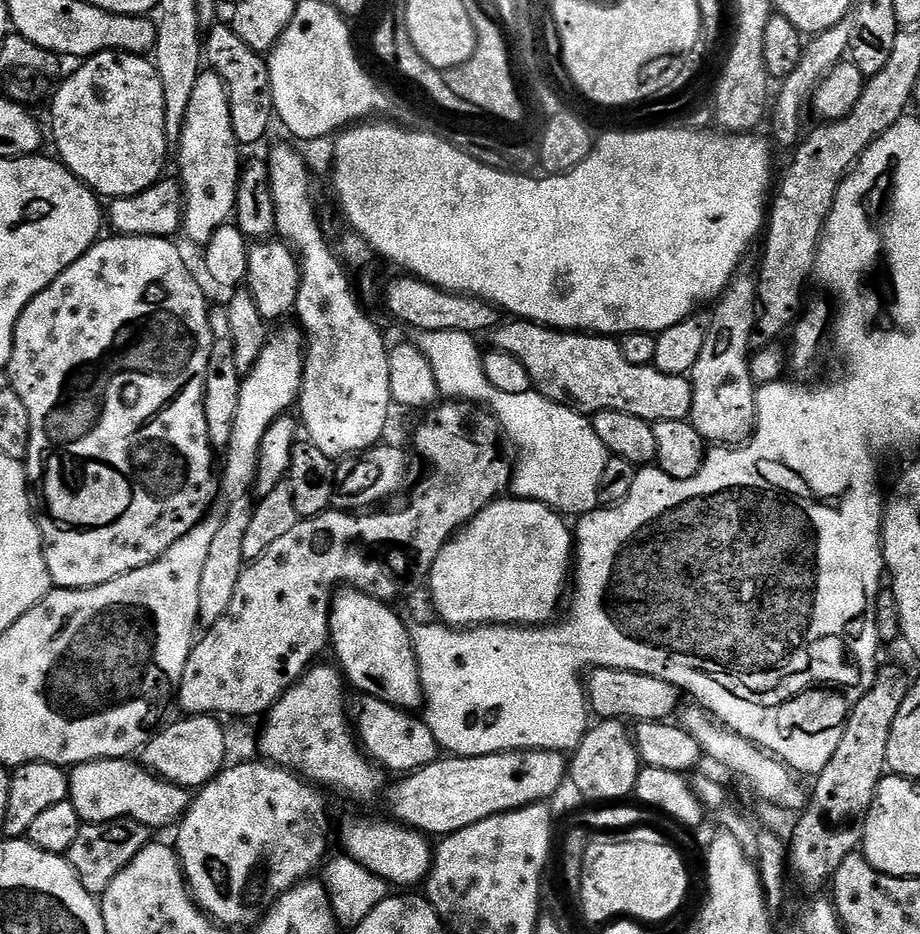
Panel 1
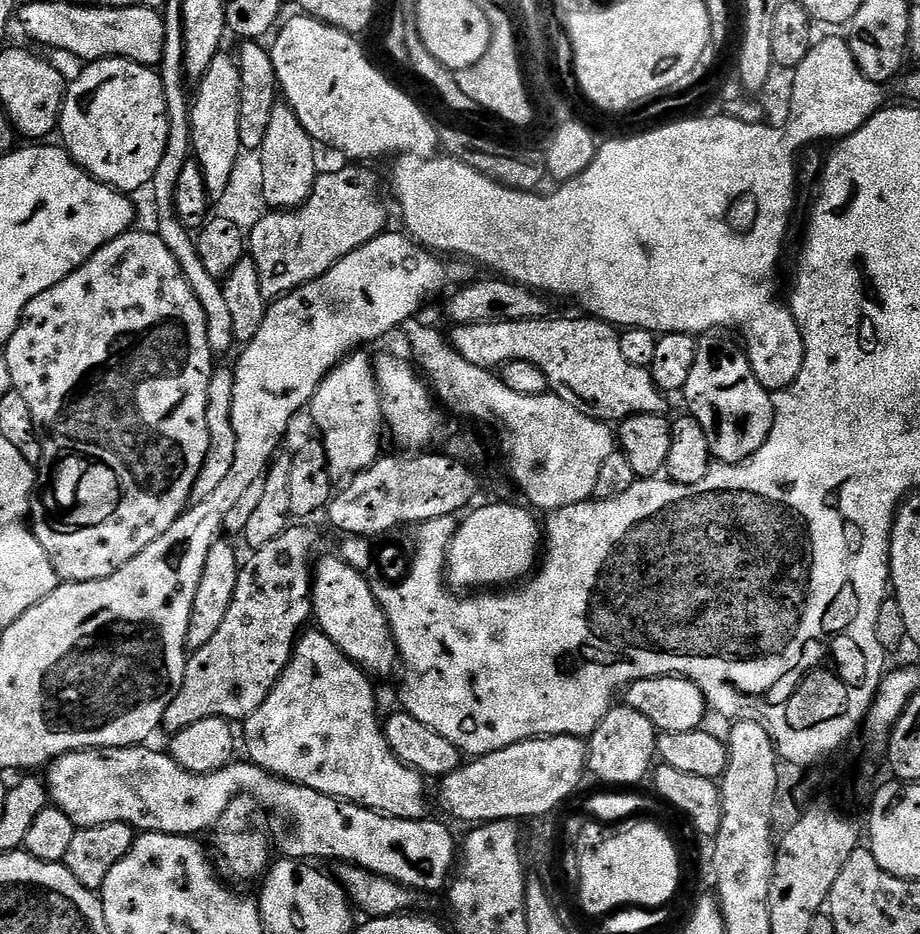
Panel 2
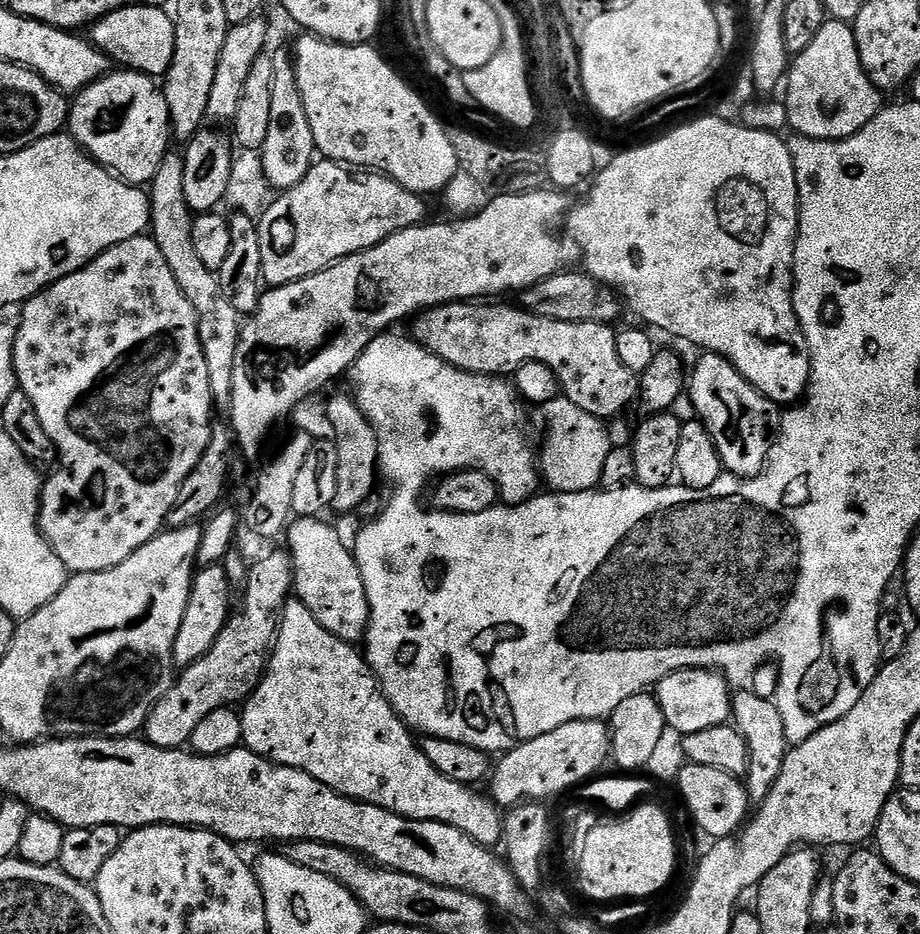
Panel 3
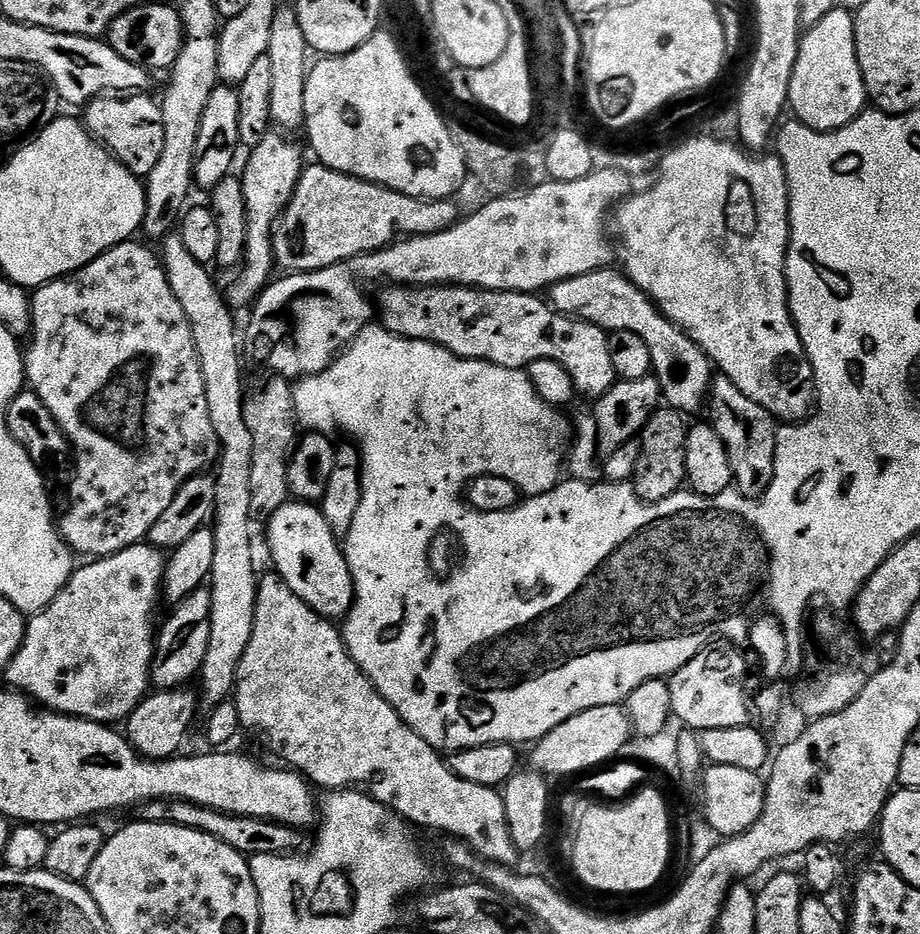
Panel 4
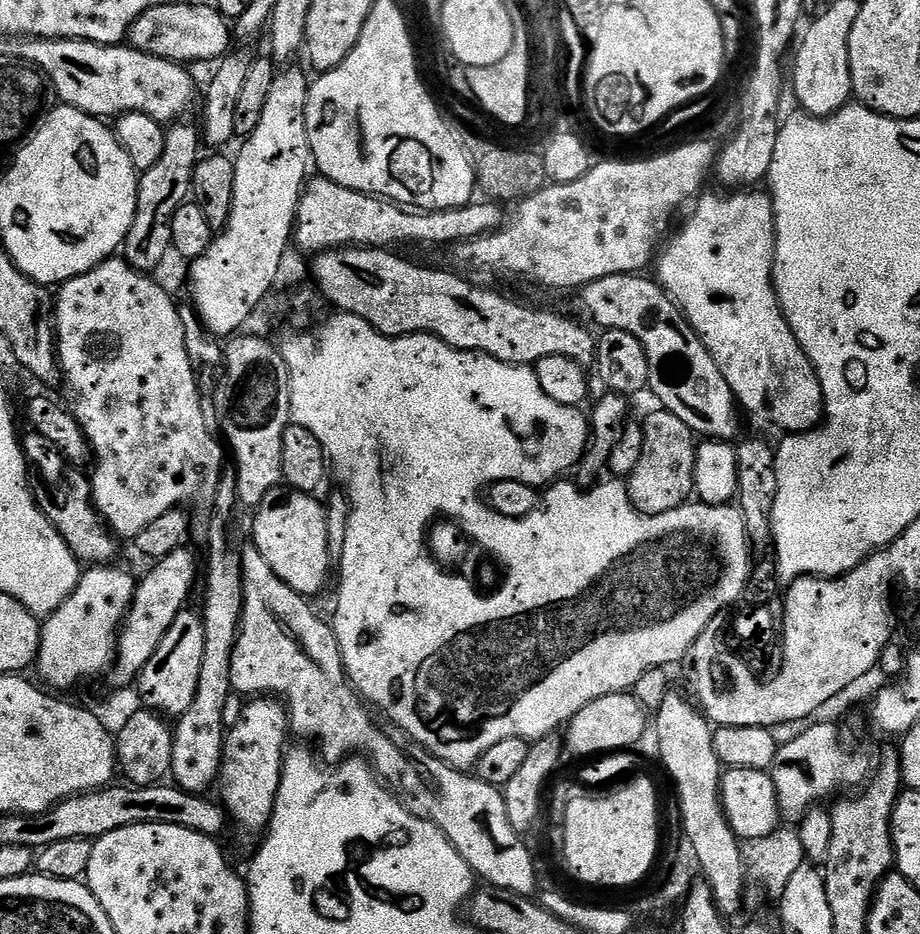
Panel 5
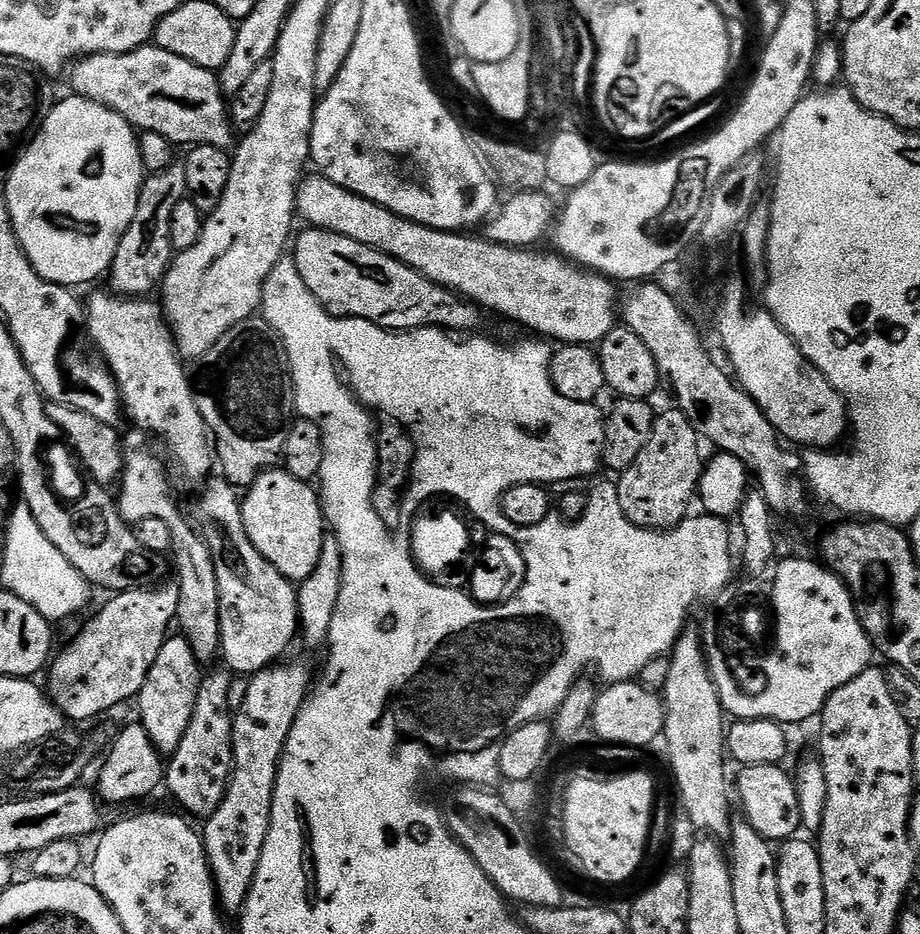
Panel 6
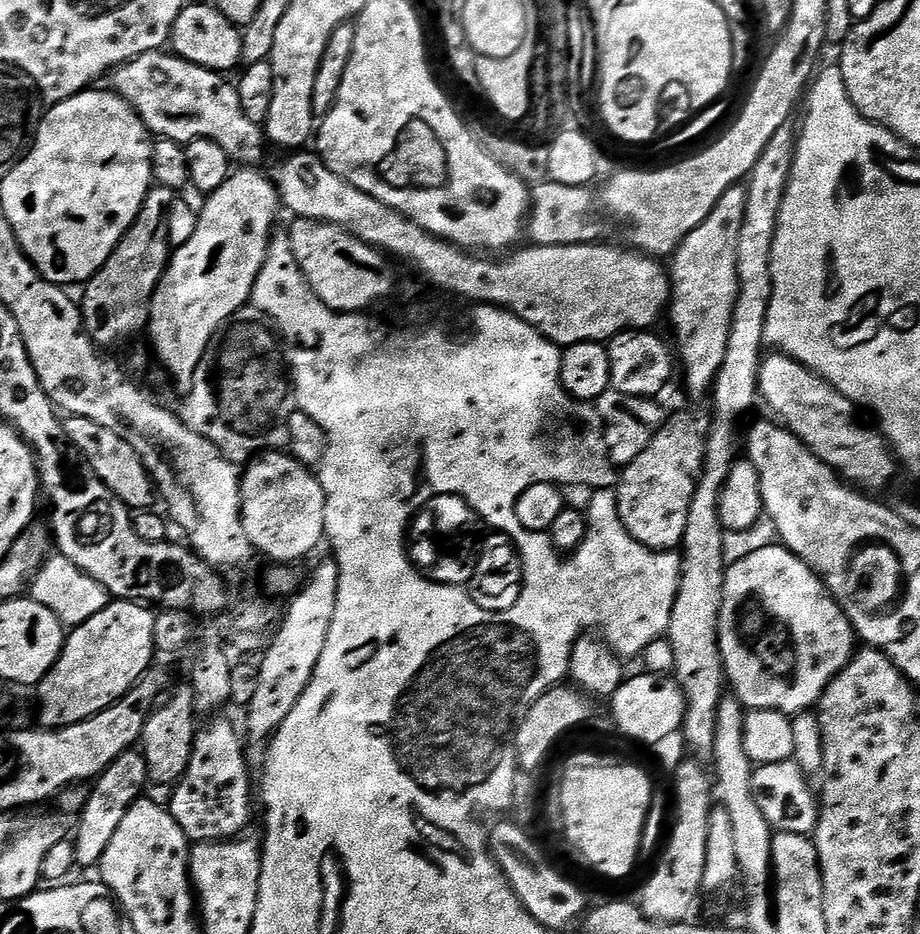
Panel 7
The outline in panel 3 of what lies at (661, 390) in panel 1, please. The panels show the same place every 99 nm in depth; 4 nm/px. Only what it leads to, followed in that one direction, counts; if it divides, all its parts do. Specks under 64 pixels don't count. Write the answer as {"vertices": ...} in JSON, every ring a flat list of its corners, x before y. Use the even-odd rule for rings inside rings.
{"vertices":[[457,302,454,304,439,304,436,308,426,308,419,313,411,321,412,332,411,339,421,344,423,348,428,348,437,356,446,361,450,366,461,368,464,372,473,372,479,376,499,376,501,378,511,377,518,370,518,366,522,366,526,362,533,360,534,362,546,362,546,366,550,366,550,370,554,370,554,374,558,374,558,382,562,389,563,399,574,402,574,406,578,406,578,410,586,410,586,414,594,414,599,420,611,421,611,416,616,416,628,403,635,401,638,396,638,376,637,373,626,370,622,358,618,358,618,342,616,341,617,329,612,324,599,324,598,322,558,322,554,318,542,318,538,314,528,312,519,306,511,308,508,304,500,304,504,302]]}

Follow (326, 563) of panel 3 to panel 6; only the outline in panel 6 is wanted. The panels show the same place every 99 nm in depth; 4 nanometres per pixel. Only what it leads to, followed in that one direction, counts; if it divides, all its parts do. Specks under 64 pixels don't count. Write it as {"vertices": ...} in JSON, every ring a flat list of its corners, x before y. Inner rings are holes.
{"vertices":[[266,470,247,489,242,503,246,532,262,558,290,581,310,578,322,558,322,544,326,539,324,509,317,489,307,480,294,478,287,470]]}

